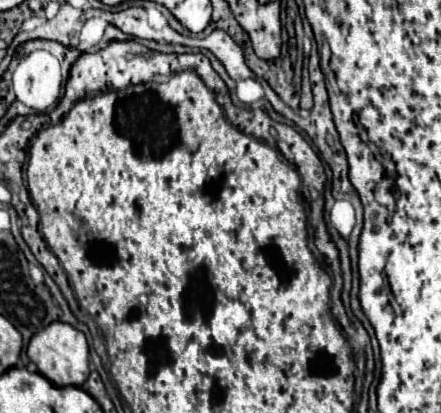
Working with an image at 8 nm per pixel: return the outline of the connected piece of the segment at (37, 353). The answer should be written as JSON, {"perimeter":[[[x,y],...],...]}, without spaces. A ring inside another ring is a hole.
{"perimeter":[[[55,321],[47,325],[41,333],[35,333],[27,345],[27,357],[37,365],[37,371],[45,375],[53,385],[77,385],[81,387],[83,381],[89,377],[89,345],[81,331],[71,327],[69,323]]]}

